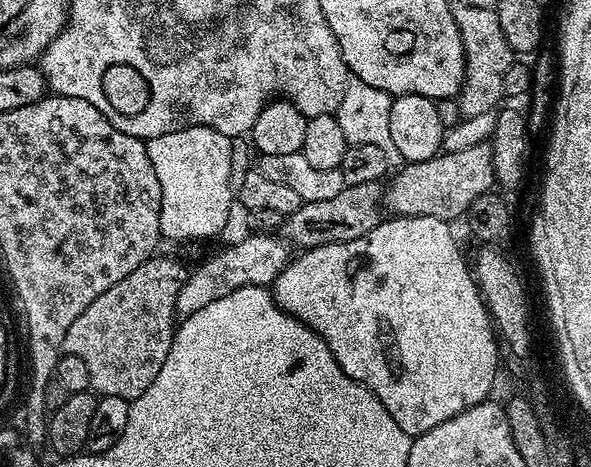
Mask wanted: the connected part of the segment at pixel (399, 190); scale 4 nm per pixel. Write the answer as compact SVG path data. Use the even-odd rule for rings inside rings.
M487 143L469 146L467 150L441 151L439 156L426 162L405 163L395 175L384 188L383 207L387 211L389 208L392 216L433 216L455 222L467 213L474 198L493 191L496 175L492 145Z

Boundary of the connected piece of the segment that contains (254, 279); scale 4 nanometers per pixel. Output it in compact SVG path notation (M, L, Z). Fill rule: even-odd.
M248 234L245 240L236 240L225 246L221 252L213 254L209 260L204 260L195 269L189 271L182 290L178 292L176 303L177 317L183 318L190 314L198 314L202 306L210 306L218 298L226 298L226 294L234 294L234 290L246 286L275 285L278 274L288 265L290 248L279 235L276 234Z

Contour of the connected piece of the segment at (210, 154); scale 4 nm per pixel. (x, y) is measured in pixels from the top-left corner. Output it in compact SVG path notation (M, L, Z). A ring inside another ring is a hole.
M199 124L193 128L174 130L170 134L153 136L147 141L150 163L162 186L160 235L165 241L186 240L202 236L216 236L228 224L228 215L234 208L234 176L232 180L232 144L226 134Z

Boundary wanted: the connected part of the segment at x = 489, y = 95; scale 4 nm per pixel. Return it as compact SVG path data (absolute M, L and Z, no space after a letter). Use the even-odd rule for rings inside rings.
M456 2L452 4L452 13L464 51L464 84L458 97L461 117L486 114L505 99L503 83L506 70L514 61L512 47L510 42L506 42L506 34L502 34L502 26L498 26L498 18L493 9Z

